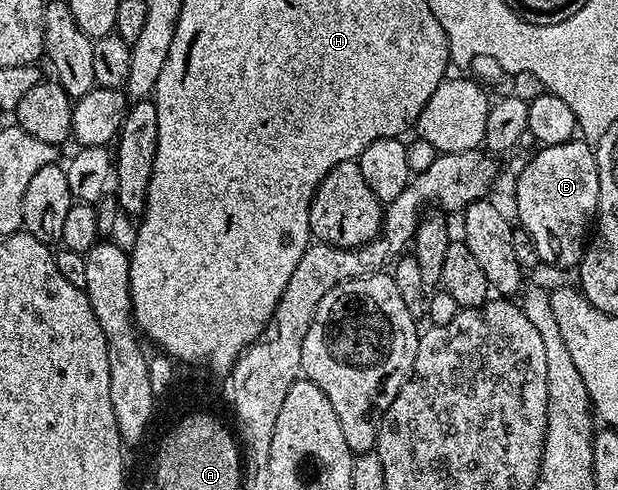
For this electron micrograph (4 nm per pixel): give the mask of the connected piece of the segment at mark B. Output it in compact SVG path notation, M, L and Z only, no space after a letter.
M573 139L558 146L543 145L538 151L523 167L518 186L514 189L514 201L518 204L517 224L534 240L538 260L543 266L555 265L558 269L573 270L582 259L588 244L586 232L589 229L591 232L598 212L598 159L595 150L582 139Z

